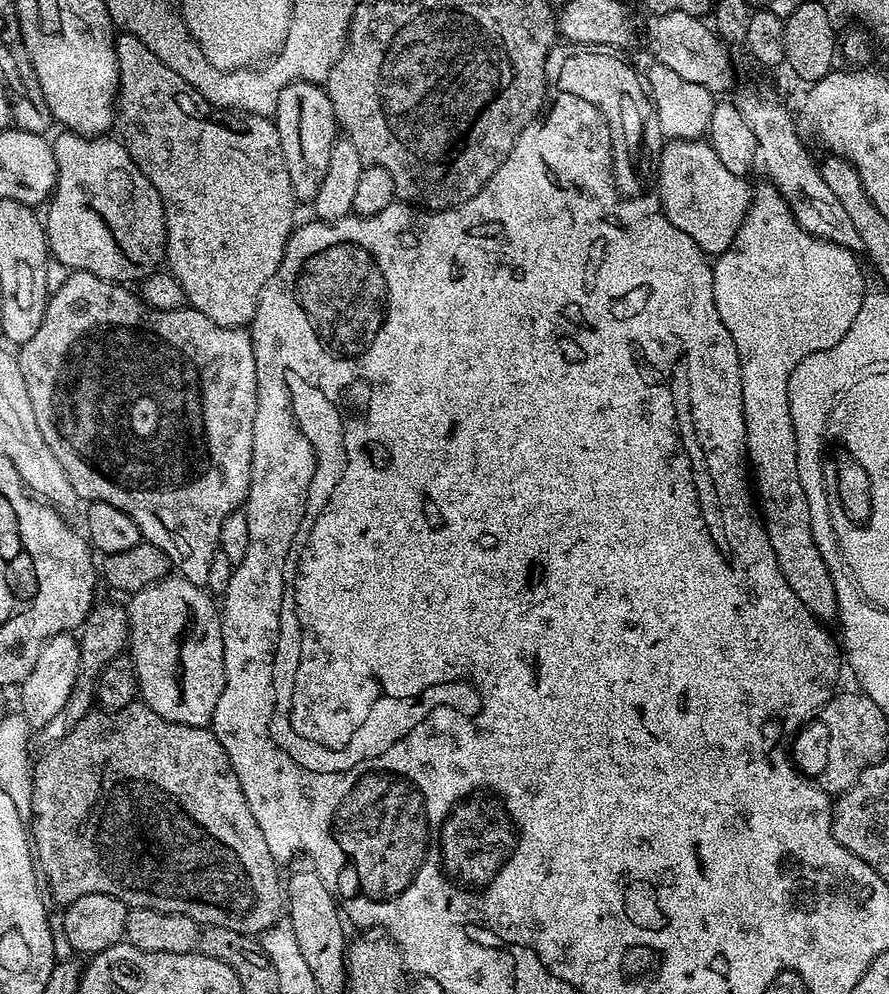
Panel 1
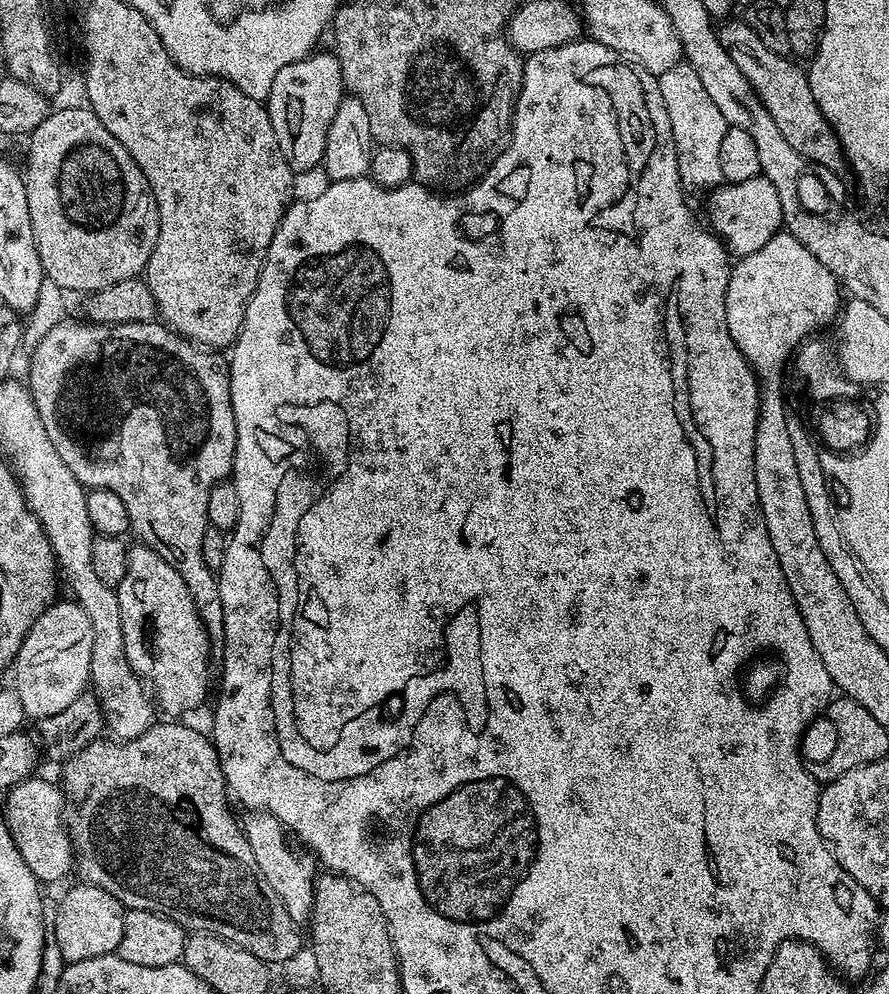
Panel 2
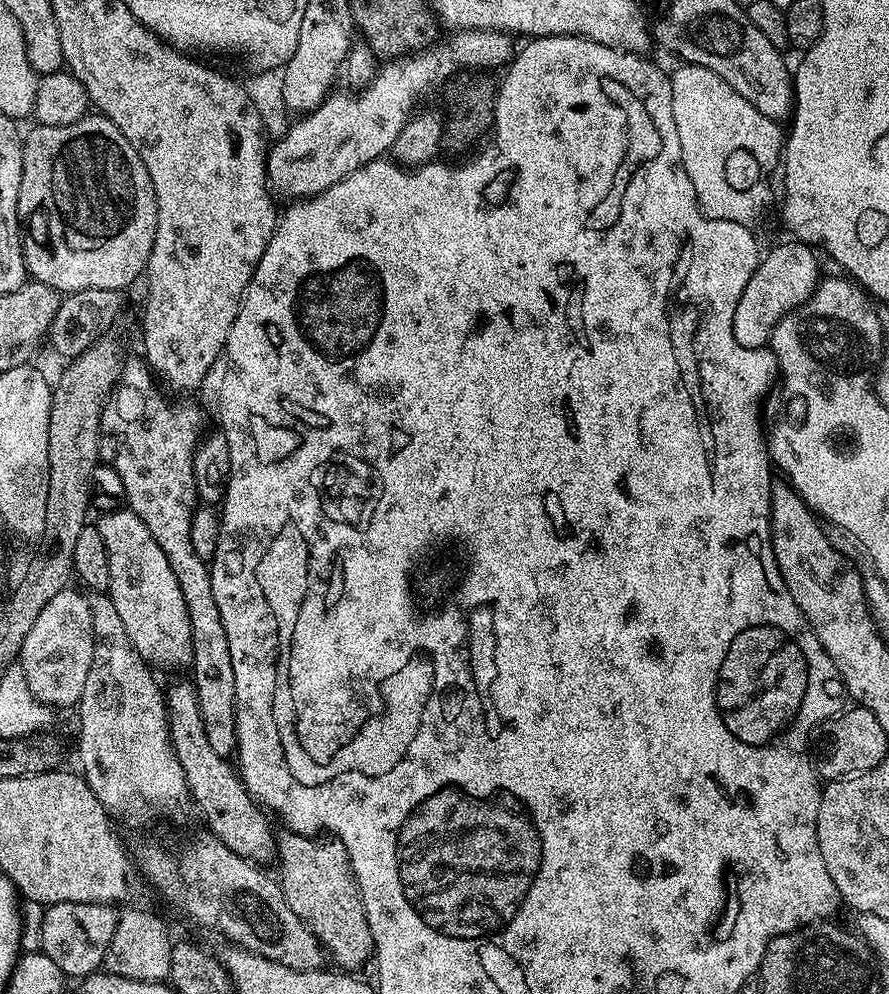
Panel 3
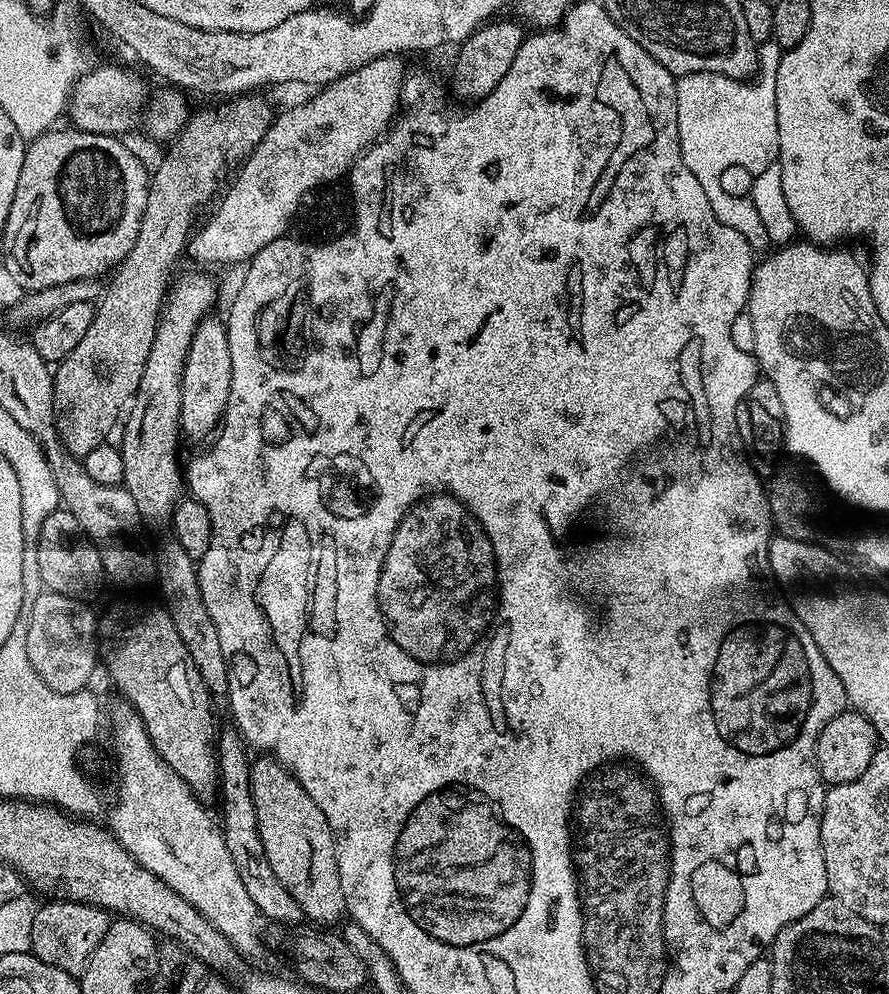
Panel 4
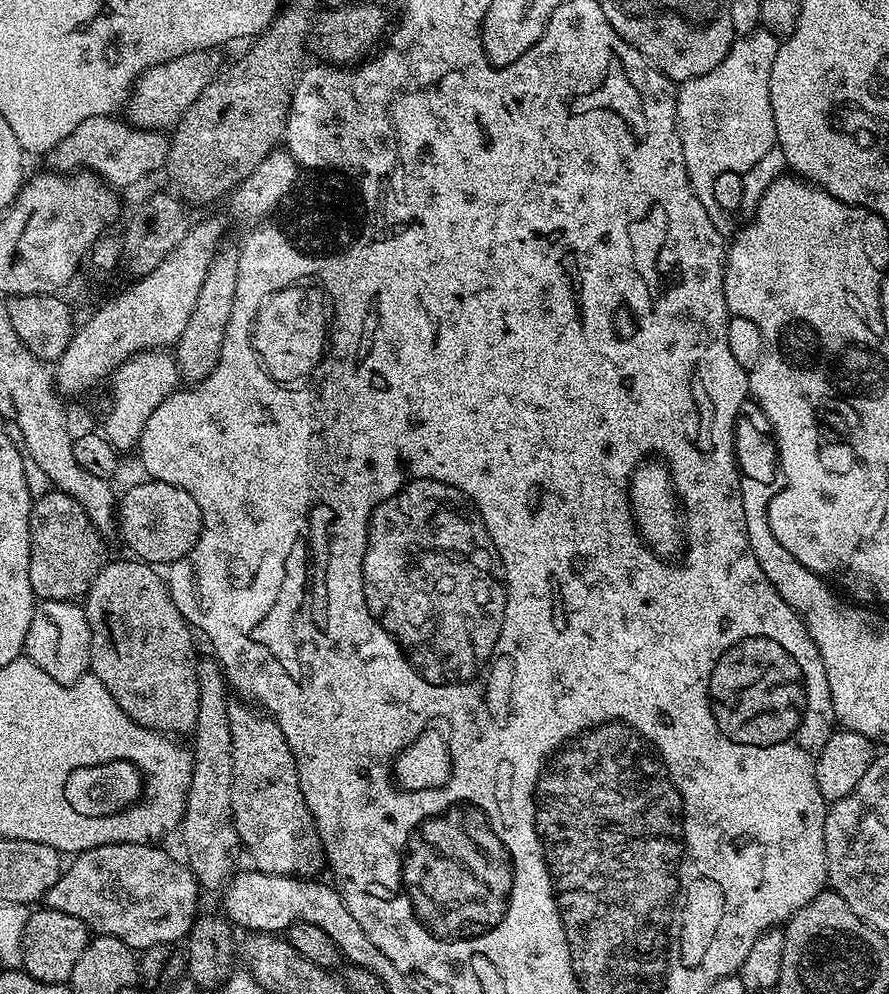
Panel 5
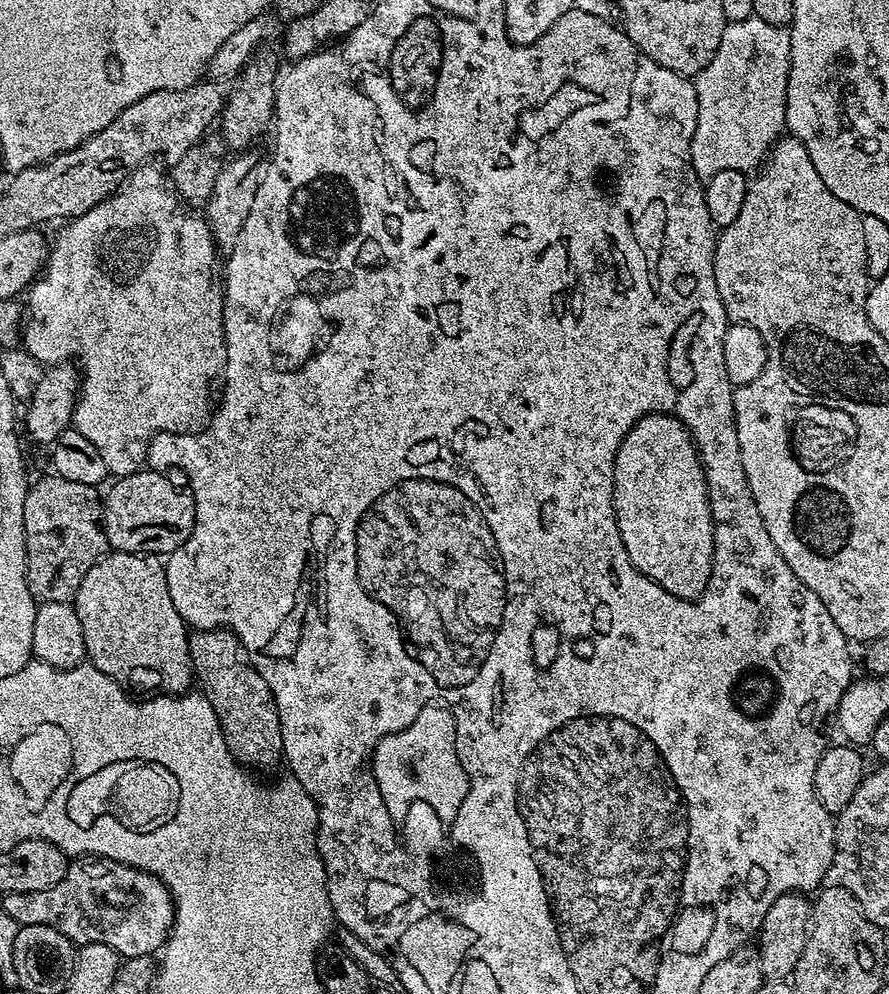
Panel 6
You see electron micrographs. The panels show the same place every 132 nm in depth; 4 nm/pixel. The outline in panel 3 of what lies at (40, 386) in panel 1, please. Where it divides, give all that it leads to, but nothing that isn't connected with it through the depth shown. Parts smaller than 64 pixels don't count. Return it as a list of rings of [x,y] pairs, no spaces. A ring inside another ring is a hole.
[[[143,359],[123,361],[120,379],[100,415],[100,460],[114,470],[118,470],[118,478],[122,478],[122,486],[126,486],[126,504],[154,534],[154,542],[162,546],[166,558],[170,562],[170,570],[174,570],[174,578],[178,578],[178,586],[182,586],[182,598],[186,598],[186,614],[190,614],[190,642],[192,643],[192,662],[190,679],[196,687],[198,710],[202,714],[202,730],[206,730],[206,738],[210,746],[219,756],[231,757],[236,751],[238,730],[236,729],[236,691],[234,690],[234,666],[230,663],[230,642],[226,639],[226,626],[222,626],[222,614],[218,614],[218,602],[214,602],[214,586],[212,585],[211,567],[194,550],[194,542],[190,542],[190,526],[192,514],[198,507],[196,483],[192,473],[192,455],[202,439],[200,427],[204,424],[204,412],[188,398],[180,398],[177,404],[168,408],[166,401],[160,397],[161,385],[151,368]]]

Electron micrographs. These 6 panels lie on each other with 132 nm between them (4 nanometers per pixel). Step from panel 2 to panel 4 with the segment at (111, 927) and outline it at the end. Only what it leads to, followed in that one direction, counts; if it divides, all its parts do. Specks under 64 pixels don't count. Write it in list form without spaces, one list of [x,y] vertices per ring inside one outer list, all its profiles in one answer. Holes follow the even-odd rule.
[[[73,900],[44,902],[34,911],[32,927],[32,955],[58,970],[66,970],[71,976],[79,977],[90,962],[90,954],[98,950],[98,942],[106,934],[110,923],[109,913],[92,904],[79,904]]]

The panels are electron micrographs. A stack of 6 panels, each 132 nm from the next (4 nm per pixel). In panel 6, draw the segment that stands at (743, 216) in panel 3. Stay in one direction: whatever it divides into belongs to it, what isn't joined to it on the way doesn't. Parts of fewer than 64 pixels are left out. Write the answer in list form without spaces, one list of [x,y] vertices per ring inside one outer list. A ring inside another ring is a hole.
[[[751,16],[742,22],[725,23],[722,42],[714,50],[710,66],[694,77],[698,94],[698,122],[692,139],[694,174],[707,182],[718,170],[738,170],[745,174],[761,167],[771,147],[786,132],[786,86],[790,74],[792,33],[785,26],[770,26],[762,18]]]

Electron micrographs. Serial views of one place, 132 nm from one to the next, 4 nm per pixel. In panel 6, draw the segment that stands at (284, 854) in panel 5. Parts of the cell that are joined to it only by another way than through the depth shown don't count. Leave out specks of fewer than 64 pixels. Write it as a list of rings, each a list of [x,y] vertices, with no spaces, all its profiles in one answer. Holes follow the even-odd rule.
[[[227,628],[196,630],[189,635],[188,645],[193,677],[201,684],[199,687],[210,706],[214,706],[226,746],[236,763],[268,768],[275,760],[279,761],[284,755],[284,747],[274,694],[270,686],[266,686],[266,678],[254,670],[241,651],[235,634]]]

